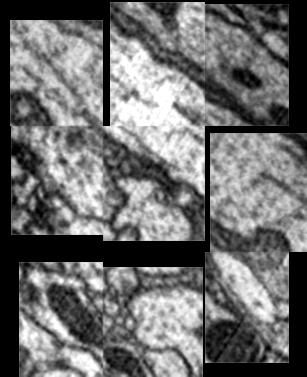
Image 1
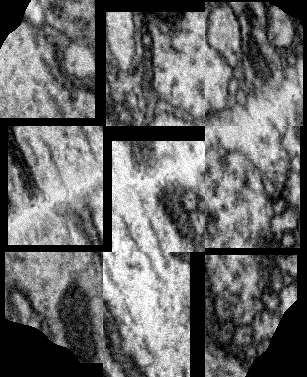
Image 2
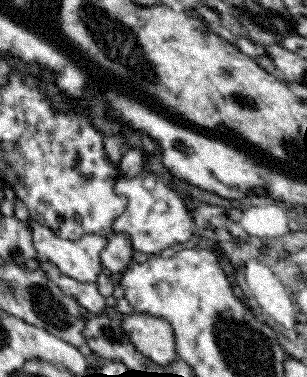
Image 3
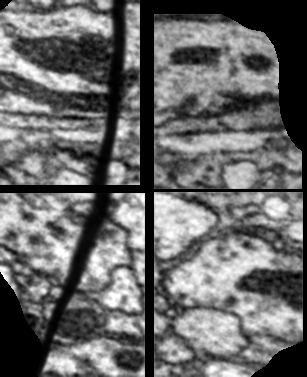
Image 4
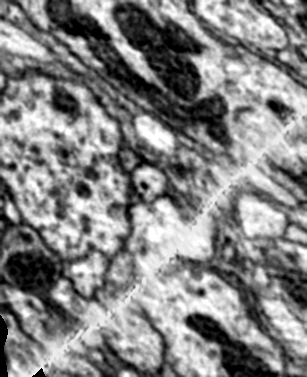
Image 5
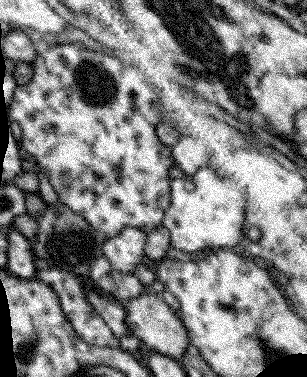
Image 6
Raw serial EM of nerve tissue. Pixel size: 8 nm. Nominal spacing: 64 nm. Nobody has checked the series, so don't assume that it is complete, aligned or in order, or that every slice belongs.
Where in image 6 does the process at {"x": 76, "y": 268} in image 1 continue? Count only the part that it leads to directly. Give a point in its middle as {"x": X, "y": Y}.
{"x": 125, "y": 251}

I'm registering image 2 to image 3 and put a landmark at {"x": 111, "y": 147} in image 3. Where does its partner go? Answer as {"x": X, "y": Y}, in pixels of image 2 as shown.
{"x": 193, "y": 226}

